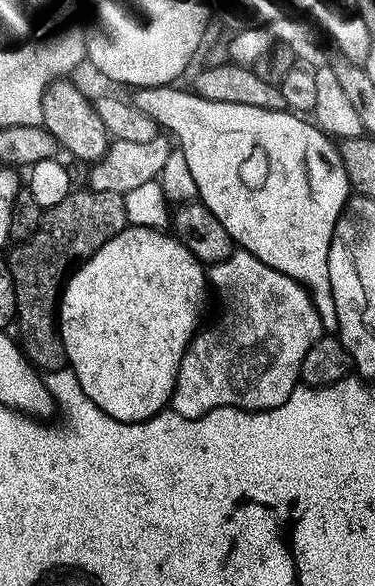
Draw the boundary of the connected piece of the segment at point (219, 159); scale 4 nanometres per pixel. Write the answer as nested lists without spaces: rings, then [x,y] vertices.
[[[170,84],[167,86],[134,89],[132,91],[133,96],[131,96],[132,106],[137,108],[139,112],[154,118],[162,131],[170,130],[170,132],[165,132],[172,135],[175,139],[176,149],[181,150],[184,159],[187,160],[187,169],[190,170],[191,177],[195,180],[197,198],[202,206],[206,206],[217,217],[219,224],[223,224],[223,228],[227,228],[227,232],[233,238],[234,243],[240,249],[251,251],[263,264],[275,268],[275,272],[283,272],[283,276],[291,276],[291,280],[295,280],[299,285],[304,286],[319,312],[322,331],[327,334],[337,333],[338,313],[335,311],[335,296],[331,292],[331,280],[329,279],[329,249],[331,248],[333,233],[335,232],[335,224],[345,208],[345,203],[351,197],[351,189],[347,172],[344,171],[343,162],[340,159],[338,147],[335,145],[334,139],[325,134],[312,121],[306,120],[302,115],[290,112],[288,109],[268,110],[267,108],[252,107],[248,104],[221,103],[215,100],[204,99],[197,94],[188,92],[186,89],[183,91],[178,88],[178,85]]]

